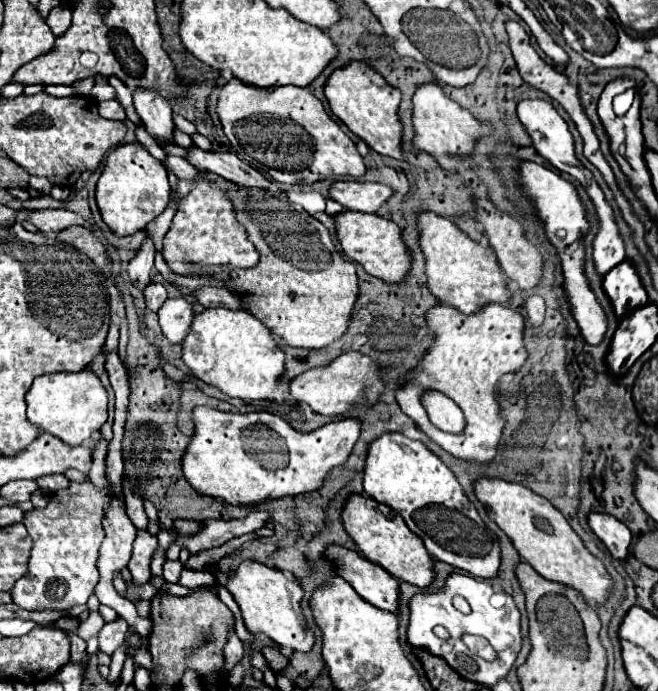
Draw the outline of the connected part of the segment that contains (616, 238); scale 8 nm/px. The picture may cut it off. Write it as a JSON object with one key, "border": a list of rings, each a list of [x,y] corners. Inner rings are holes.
{"border":[[[595,180],[589,182],[589,196],[595,202],[597,214],[599,214],[599,234],[595,238],[595,248],[593,248],[593,258],[595,258],[595,266],[597,272],[601,276],[605,276],[611,268],[615,268],[617,264],[621,264],[625,260],[625,242],[621,238],[619,226],[615,222],[615,212],[609,206],[609,202],[605,200],[603,190],[599,188],[599,184]]]}

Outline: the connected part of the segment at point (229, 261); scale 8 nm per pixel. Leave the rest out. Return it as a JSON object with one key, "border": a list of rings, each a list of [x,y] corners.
{"border":[[[167,156],[167,170],[173,170],[179,180],[195,180],[195,194],[183,196],[179,202],[179,210],[173,218],[169,232],[163,238],[163,258],[173,274],[179,276],[201,276],[205,268],[211,266],[229,266],[229,268],[255,268],[259,262],[257,248],[249,242],[247,230],[241,222],[237,222],[237,208],[229,198],[229,190],[235,188],[233,182],[213,174],[197,170],[187,158]]]}

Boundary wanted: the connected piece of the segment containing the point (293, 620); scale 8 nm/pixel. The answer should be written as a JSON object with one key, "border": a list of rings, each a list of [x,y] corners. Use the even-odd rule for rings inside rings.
{"border":[[[245,560],[239,564],[233,578],[221,574],[219,570],[215,572],[215,578],[233,594],[243,612],[247,630],[263,632],[281,648],[291,648],[297,652],[309,652],[315,646],[315,636],[307,634],[307,620],[301,608],[303,588],[295,576],[287,576],[281,570],[271,570],[269,566],[253,560]]]}

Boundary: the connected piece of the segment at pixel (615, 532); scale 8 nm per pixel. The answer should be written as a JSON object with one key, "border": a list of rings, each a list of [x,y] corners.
{"border":[[[591,514],[589,526],[603,540],[613,558],[625,560],[629,556],[629,544],[633,540],[633,534],[621,520],[609,514]]]}

